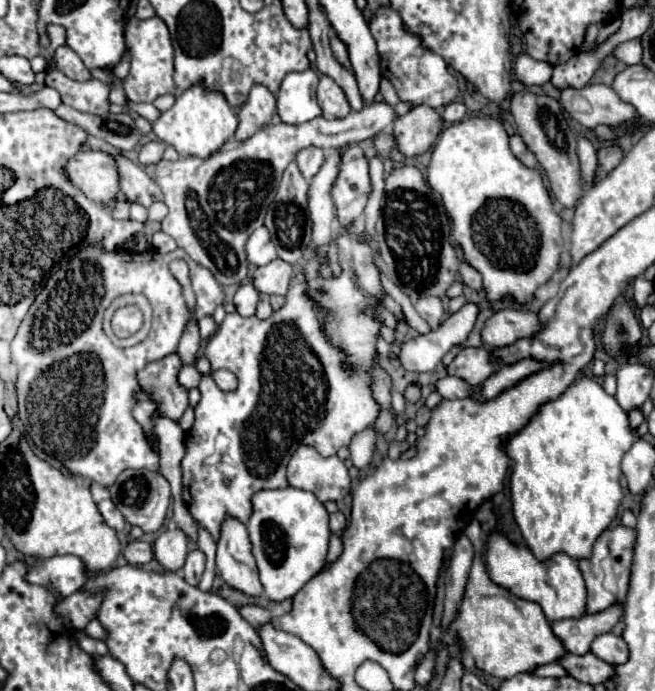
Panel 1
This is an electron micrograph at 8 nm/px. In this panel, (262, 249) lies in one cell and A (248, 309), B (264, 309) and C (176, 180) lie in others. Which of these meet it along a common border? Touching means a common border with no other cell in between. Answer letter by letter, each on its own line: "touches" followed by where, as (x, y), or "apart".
A: apart
B: apart
C: touches (246, 243)

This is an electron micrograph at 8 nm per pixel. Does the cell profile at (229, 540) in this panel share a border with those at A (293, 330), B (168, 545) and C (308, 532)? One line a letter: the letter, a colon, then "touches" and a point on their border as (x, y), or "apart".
A: touches (224, 519)
B: apart
C: touches (255, 558)

